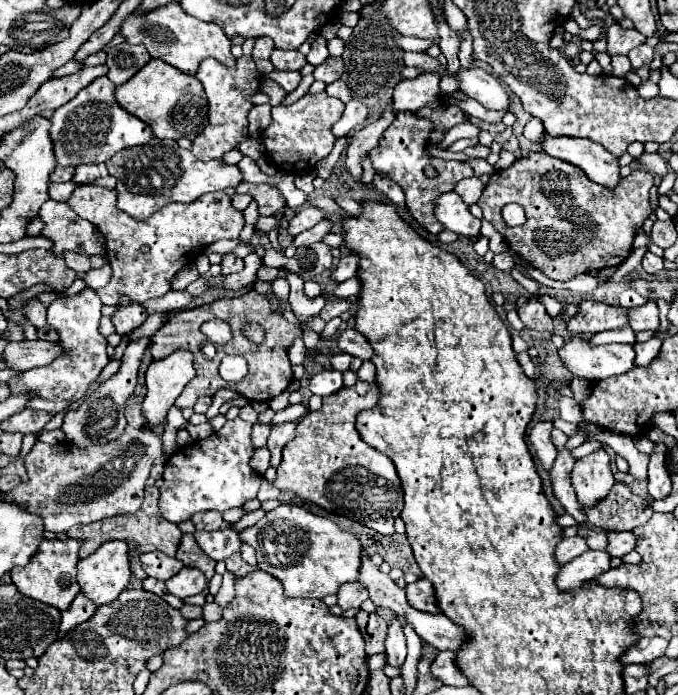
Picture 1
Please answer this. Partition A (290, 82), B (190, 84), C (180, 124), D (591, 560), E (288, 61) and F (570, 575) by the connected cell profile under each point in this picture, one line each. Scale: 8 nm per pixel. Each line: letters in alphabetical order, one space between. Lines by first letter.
A
B C
D F
E

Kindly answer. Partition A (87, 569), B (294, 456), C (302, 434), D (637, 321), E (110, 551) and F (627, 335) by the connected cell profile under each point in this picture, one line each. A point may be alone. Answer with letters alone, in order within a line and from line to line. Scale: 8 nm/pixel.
A E
B C
D
F

